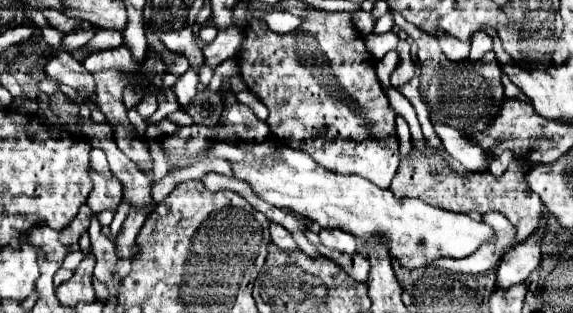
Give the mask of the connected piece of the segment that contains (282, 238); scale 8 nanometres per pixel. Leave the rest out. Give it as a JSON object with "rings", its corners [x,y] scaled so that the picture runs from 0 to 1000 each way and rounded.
{"rings":[[[473,716],[473,773],[480,786],[487,786],[490,799],[518,799],[518,773],[511,767],[511,754],[504,741],[497,741],[497,728]]]}

